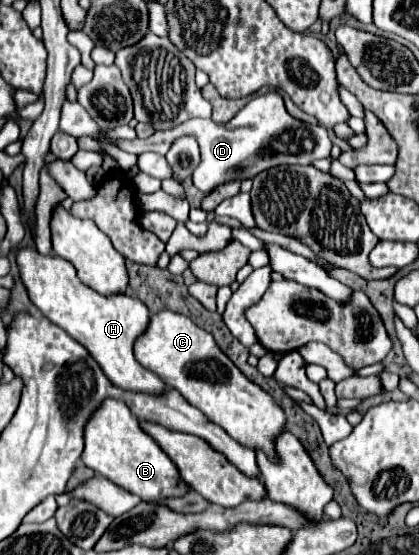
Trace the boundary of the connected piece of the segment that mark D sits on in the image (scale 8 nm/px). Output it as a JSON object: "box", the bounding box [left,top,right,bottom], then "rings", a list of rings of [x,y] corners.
{"box":[119,92,331,194],"rings":[[[269,92],[265,96],[253,98],[231,122],[215,124],[213,120],[191,118],[171,130],[159,130],[153,136],[141,140],[119,142],[119,148],[131,154],[143,152],[157,152],[167,154],[173,140],[179,136],[193,136],[197,138],[201,150],[201,164],[193,174],[193,184],[203,192],[211,194],[217,186],[233,182],[233,180],[247,180],[255,178],[259,172],[269,170],[281,164],[309,164],[319,158],[327,158],[331,152],[331,138],[323,126],[311,126],[297,118],[293,118],[281,100],[279,94]]]}

